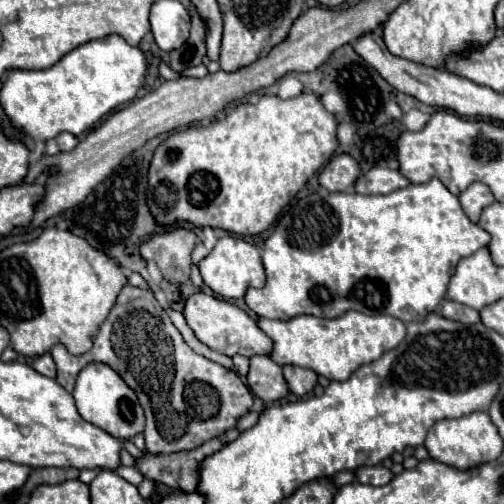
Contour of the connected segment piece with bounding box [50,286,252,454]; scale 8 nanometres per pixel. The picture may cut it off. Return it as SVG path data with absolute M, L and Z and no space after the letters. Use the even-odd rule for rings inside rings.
M124 286L90 352L74 356L64 344L54 344L50 354L56 362L56 382L72 392L76 376L92 360L108 364L120 376L126 376L128 370L128 386L134 388L146 412L146 450L160 454L198 448L236 426L236 420L252 408L252 392L234 370L196 354L154 300L150 290Z

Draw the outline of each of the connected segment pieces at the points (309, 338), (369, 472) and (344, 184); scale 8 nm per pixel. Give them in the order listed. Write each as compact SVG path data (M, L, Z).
M346 312L338 318L318 318L318 316L294 316L288 320L268 320L258 318L256 324L272 338L274 346L270 358L284 366L294 364L300 368L310 368L328 380L346 380L358 366L378 360L386 350L396 348L404 340L406 326L398 318L388 314L366 316L362 312Z
M372 466L372 468L360 468L356 470L356 478L362 484L372 484L372 486L384 486L392 480L392 472L384 466Z
M336 154L332 160L320 170L318 182L328 192L350 192L352 184L358 178L358 162L350 154Z

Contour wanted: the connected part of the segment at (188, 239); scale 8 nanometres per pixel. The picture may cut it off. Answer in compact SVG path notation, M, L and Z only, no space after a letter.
M174 228L164 234L150 234L140 254L144 260L156 260L164 278L174 284L184 284L190 278L190 254L196 246L198 236L188 228Z

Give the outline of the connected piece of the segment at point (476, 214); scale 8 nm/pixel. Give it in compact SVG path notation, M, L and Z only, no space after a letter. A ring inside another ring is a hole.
M472 182L460 196L458 196L466 216L472 220L472 222L478 222L480 218L480 212L490 206L494 202L494 196L490 192L490 188L482 182Z

